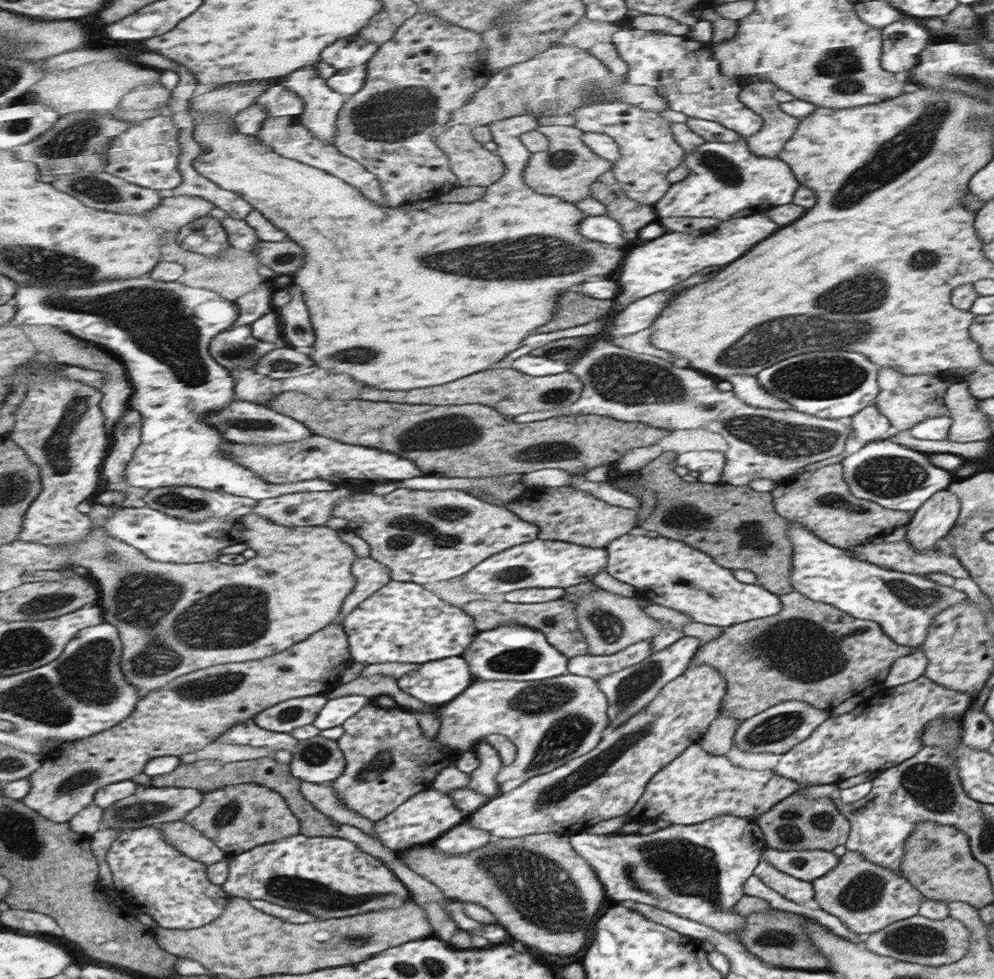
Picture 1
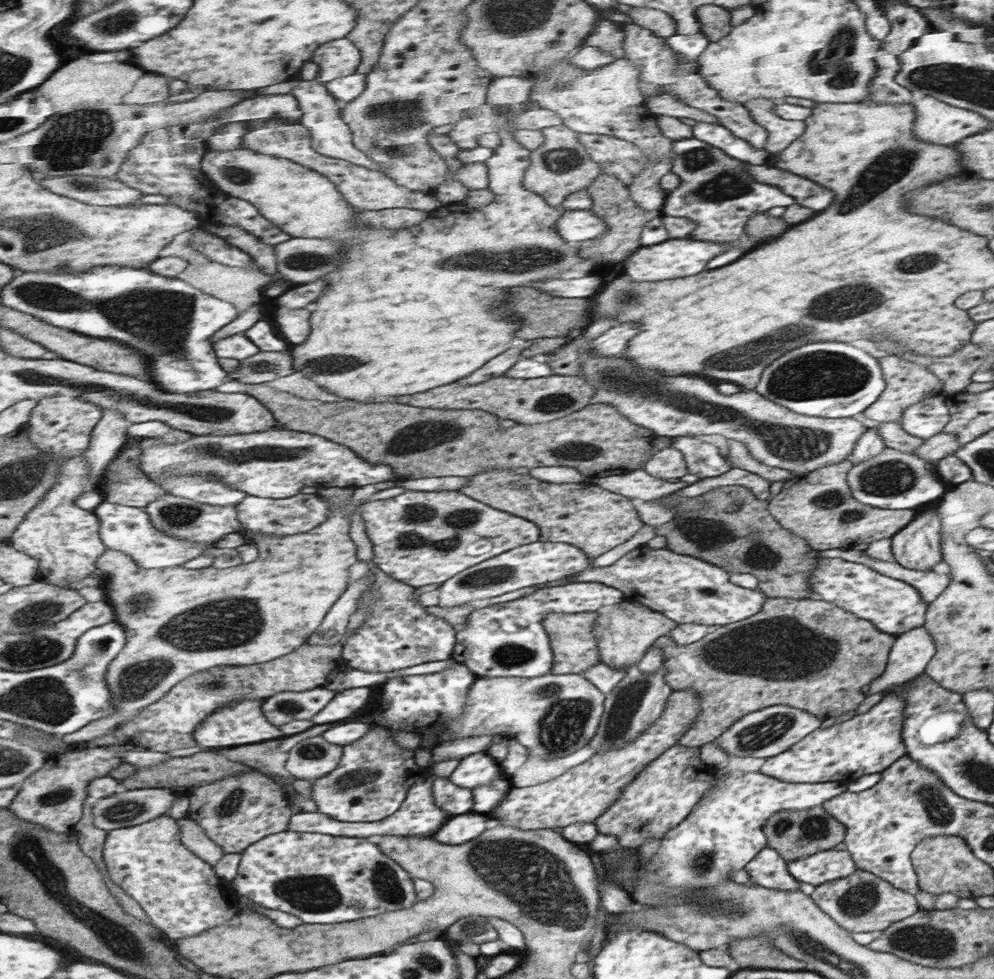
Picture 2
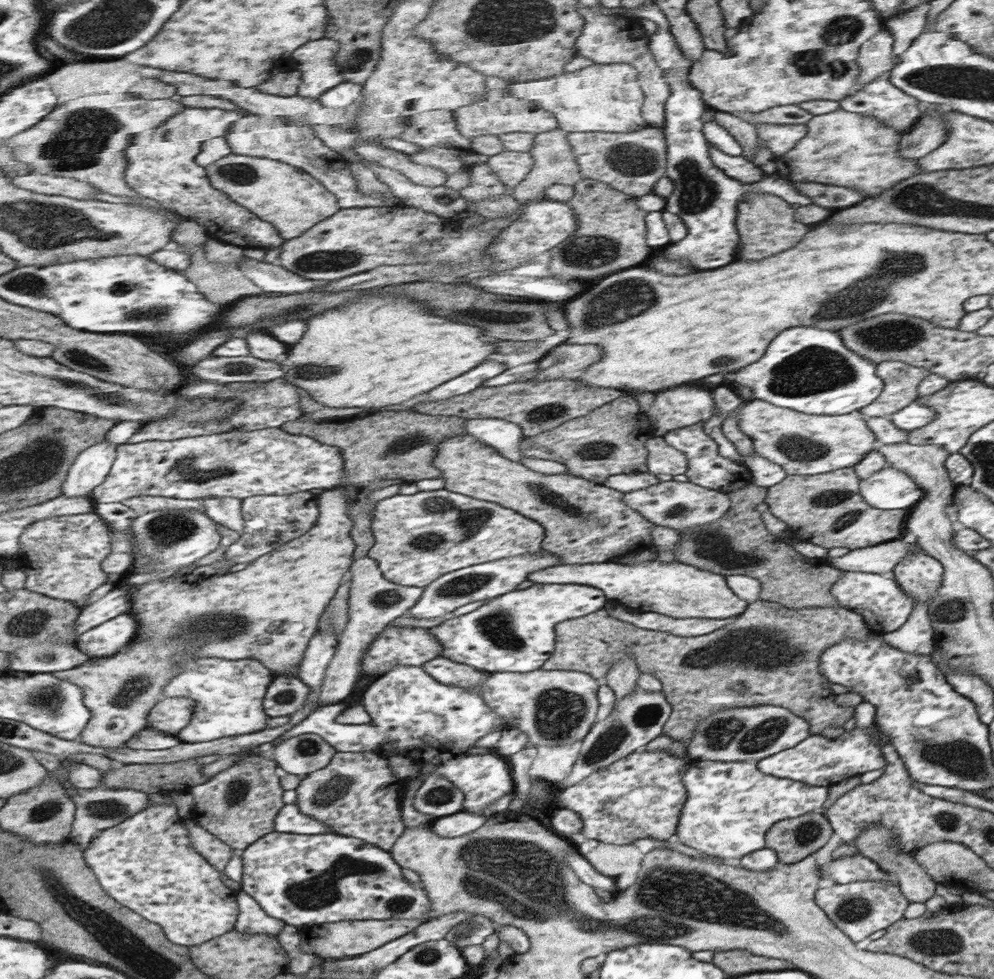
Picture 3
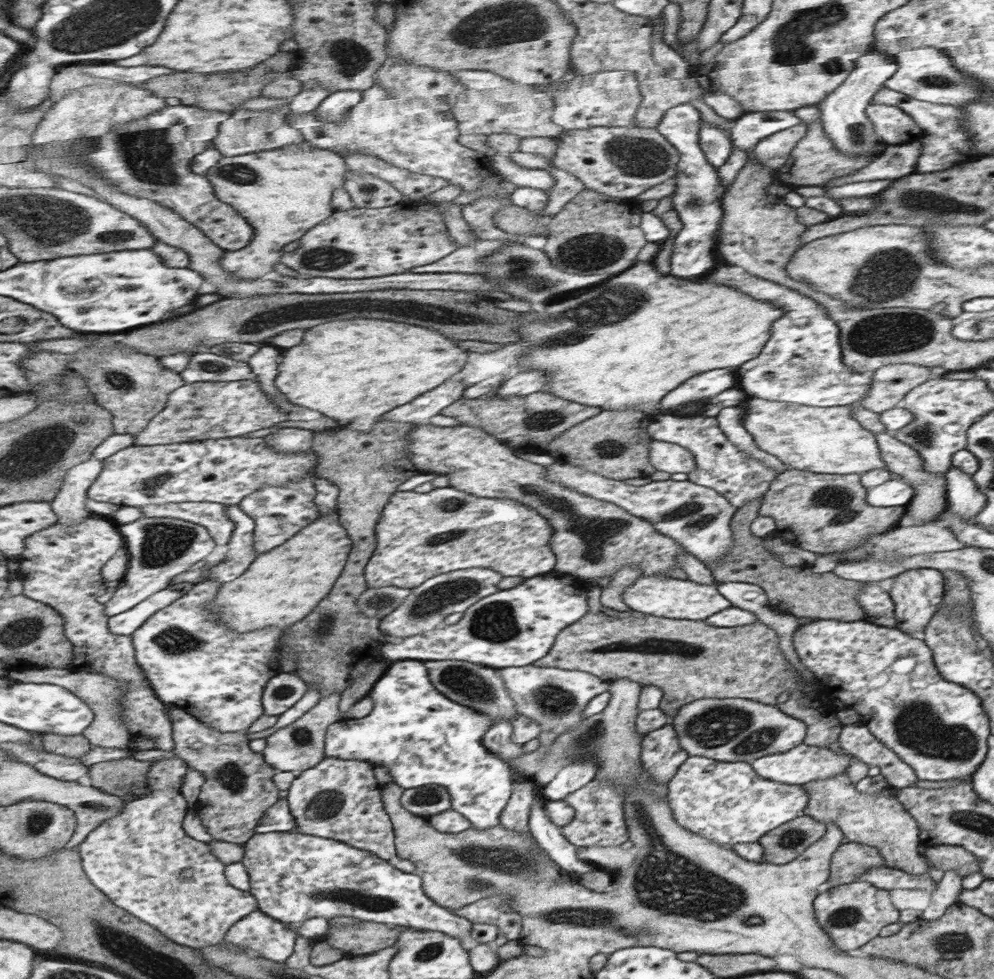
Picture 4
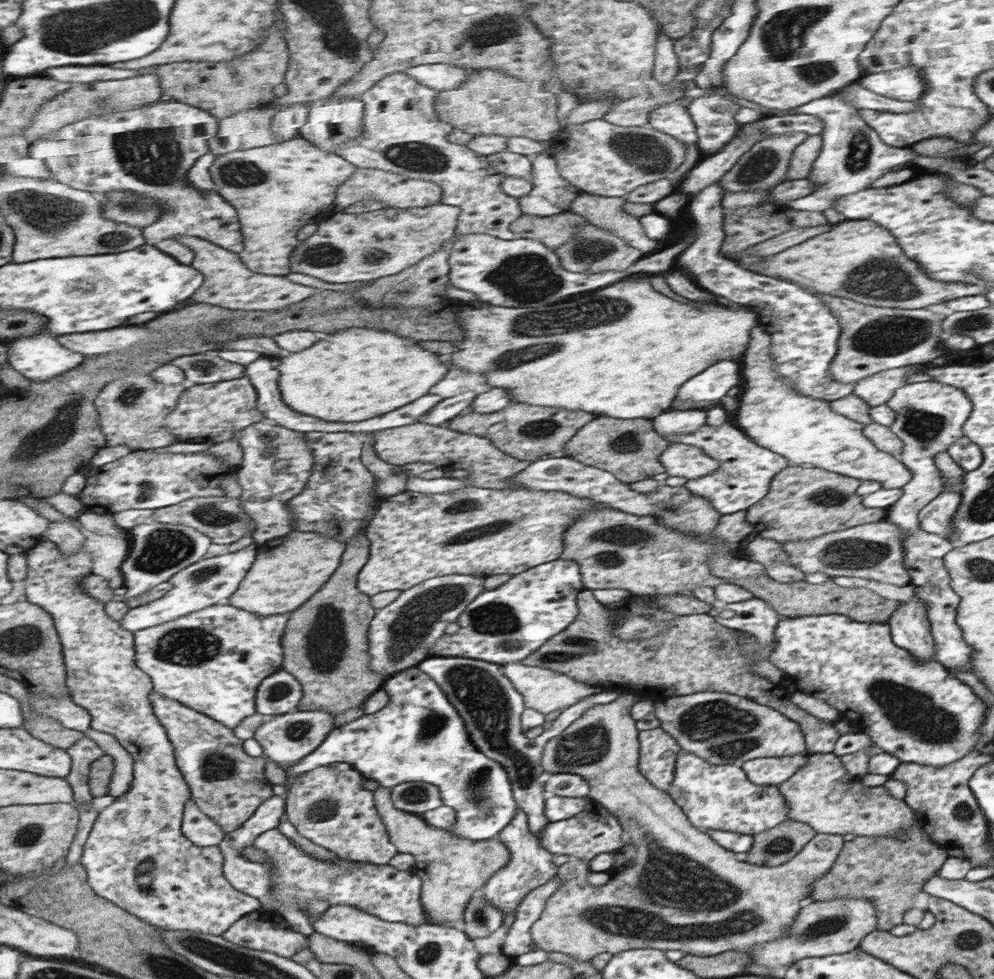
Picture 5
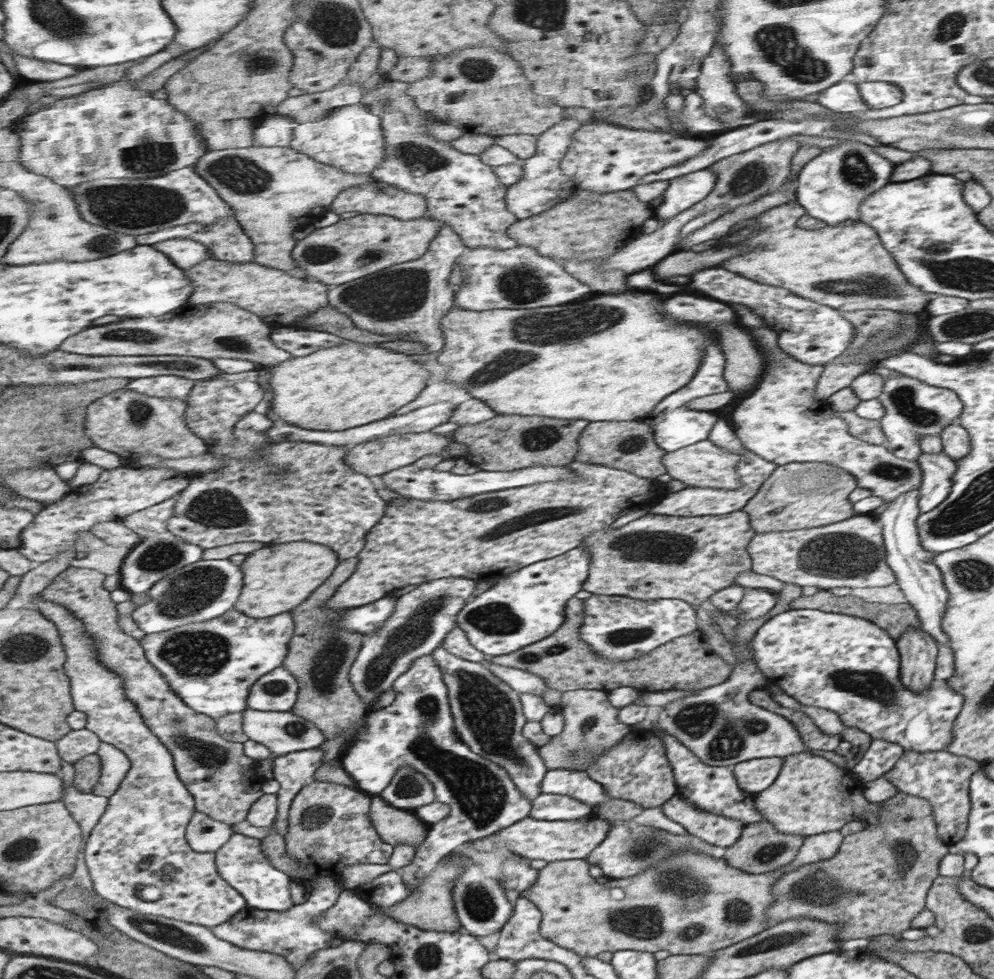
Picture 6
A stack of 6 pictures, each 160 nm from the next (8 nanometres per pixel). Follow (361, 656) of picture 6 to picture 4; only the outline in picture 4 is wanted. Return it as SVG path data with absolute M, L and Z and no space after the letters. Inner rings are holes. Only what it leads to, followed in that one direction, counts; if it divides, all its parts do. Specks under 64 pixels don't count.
M466 568L454 570L439 576L434 576L426 580L421 586L412 589L412 593L407 597L403 605L397 606L393 613L385 619L381 619L379 630L385 636L397 637L401 641L411 638L411 636L421 636L425 632L431 632L440 626L444 626L444 620L451 614L465 613L477 602L499 592L499 582L503 580L503 575L492 568Z

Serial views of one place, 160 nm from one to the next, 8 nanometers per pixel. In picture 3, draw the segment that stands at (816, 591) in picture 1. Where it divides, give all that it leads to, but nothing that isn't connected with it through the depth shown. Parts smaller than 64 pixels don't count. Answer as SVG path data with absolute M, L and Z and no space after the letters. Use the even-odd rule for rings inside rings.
M843 571L843 576L830 588L835 601L841 607L858 613L875 634L898 631L906 623L914 604L911 596L904 591L895 580L883 578L879 574L853 571Z

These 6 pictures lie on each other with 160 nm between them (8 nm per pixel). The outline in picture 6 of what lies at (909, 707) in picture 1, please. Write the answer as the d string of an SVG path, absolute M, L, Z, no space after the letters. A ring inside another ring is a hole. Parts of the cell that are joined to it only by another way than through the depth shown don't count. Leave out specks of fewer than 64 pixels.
M781 757L751 759L735 763L732 772L742 791L758 793L771 786L783 764Z

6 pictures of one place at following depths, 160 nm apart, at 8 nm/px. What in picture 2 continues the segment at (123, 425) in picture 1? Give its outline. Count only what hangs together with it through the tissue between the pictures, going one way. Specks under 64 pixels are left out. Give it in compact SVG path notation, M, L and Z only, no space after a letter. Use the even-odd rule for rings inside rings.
M128 437L121 454L109 465L105 480L112 480L112 483L105 495L107 502L143 509L157 497L169 493L145 475L137 464L142 441L141 437Z

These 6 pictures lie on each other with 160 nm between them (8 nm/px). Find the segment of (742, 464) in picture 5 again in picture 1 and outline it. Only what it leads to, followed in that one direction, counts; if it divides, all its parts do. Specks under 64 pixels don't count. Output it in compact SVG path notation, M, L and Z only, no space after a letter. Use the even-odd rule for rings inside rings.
M691 451L676 455L677 466L698 472L697 480L705 484L717 483L724 469L724 453L715 451Z

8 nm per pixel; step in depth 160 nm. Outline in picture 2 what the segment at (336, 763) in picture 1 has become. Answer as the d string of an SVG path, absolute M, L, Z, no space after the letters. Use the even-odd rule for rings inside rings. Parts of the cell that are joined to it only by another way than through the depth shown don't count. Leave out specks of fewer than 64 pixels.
M319 736L298 742L289 754L286 767L290 775L295 779L316 781L339 766L344 747Z

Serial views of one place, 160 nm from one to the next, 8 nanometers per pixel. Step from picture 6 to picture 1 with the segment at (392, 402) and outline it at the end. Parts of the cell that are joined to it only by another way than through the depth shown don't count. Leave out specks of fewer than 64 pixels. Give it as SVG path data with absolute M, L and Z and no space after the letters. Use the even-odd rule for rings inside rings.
M535 115L515 116L491 122L491 125L489 125L494 137L493 141L498 147L496 153L501 157L503 163L506 164L506 174L503 175L502 180L495 182L495 184L487 188L488 192L485 197L472 203L439 202L424 211L409 210L405 207L395 208L378 205L374 200L365 197L355 186L347 184L345 180L341 180L338 176L325 172L323 169L299 163L297 160L283 157L279 152L263 144L255 136L237 134L235 121L233 121L234 118L211 118L211 120L199 121L199 124L195 125L194 140L199 144L202 152L194 159L192 166L198 171L200 176L204 176L221 189L236 193L253 208L263 212L273 224L279 224L278 227L283 228L287 232L288 239L301 242L300 245L305 252L305 264L303 264L303 268L299 268L294 274L293 281L303 292L303 302L307 303L309 317L313 320L315 332L317 332L317 338L319 338L317 344L313 346L315 354L311 353L311 358L315 358L317 367L329 368L333 374L351 374L355 380L359 380L363 384L369 384L369 386L383 388L383 390L413 390L413 388L427 388L427 386L447 384L447 382L459 380L463 376L469 376L469 374L475 374L475 372L481 372L481 370L489 370L493 364L501 362L505 356L509 356L511 352L519 350L523 346L523 341L528 336L539 332L539 328L542 328L554 319L556 312L558 312L558 300L560 300L560 296L564 292L574 290L573 286L589 282L591 278L595 278L599 274L605 278L605 274L613 272L617 268L619 260L621 260L623 252L619 248L605 248L600 242L592 241L583 233L580 233L580 224L587 218L587 214L576 203L557 196L537 194L537 192L533 192L525 184L523 174L525 174L525 168L527 168L527 164L531 160L532 153L523 145L522 135L539 128L536 118L537 116ZM539 236L547 236L547 240L543 240L543 244L527 244L527 240L539 240ZM407 248L415 248L415 252L419 252L421 258L415 258L415 256L409 258L407 252L405 252ZM483 250L485 250L485 254ZM437 264L440 266L437 266ZM467 264L473 266L473 268L469 268ZM505 266L511 268L511 278L509 280L507 280ZM459 274L467 276L459 276ZM559 274L563 274L563 276L559 276ZM483 275L485 275L485 278L483 278Z

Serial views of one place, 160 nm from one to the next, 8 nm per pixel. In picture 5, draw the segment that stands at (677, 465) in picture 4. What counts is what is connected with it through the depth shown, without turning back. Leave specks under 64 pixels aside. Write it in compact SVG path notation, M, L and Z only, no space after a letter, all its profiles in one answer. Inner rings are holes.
M668 444L660 459L668 476L681 476L686 480L705 476L718 467L718 462L690 444Z

